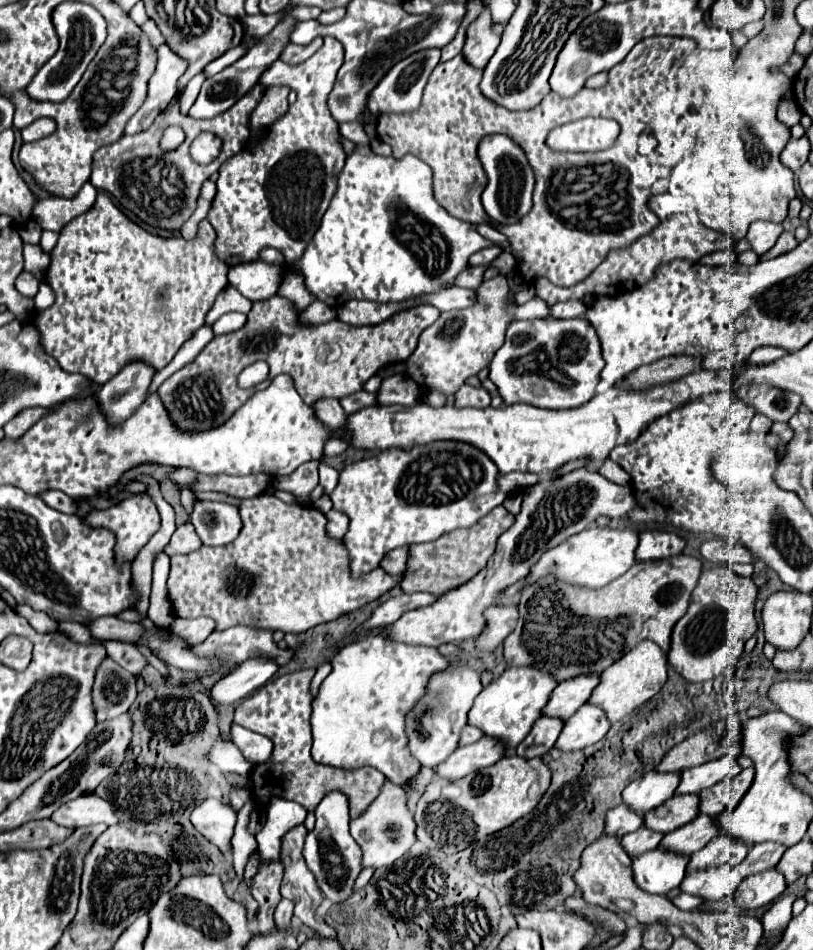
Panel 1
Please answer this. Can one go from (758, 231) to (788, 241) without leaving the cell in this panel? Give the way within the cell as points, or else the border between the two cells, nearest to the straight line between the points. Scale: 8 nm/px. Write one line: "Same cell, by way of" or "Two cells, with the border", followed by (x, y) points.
Two cells, with the border (761, 257), (775, 246), (779, 236), (784, 231)

